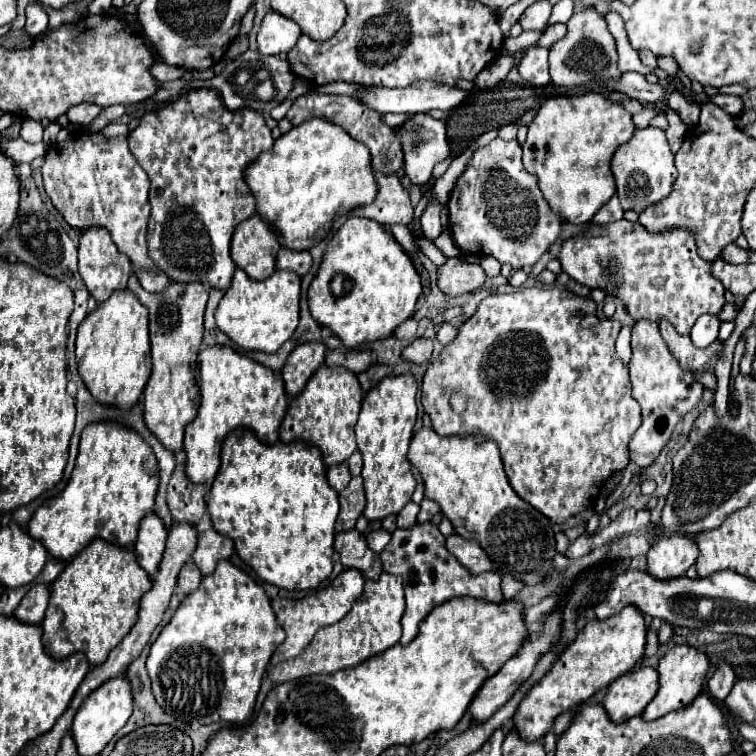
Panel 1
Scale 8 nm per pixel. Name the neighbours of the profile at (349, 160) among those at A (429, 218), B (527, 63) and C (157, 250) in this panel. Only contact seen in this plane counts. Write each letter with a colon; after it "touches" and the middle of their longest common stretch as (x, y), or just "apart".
A: apart
B: apart
C: touches (244, 175)

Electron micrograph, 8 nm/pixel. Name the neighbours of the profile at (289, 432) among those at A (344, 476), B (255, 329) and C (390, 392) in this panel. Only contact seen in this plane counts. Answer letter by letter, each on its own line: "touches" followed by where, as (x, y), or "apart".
A: touches (336, 464)
B: apart
C: touches (357, 422)

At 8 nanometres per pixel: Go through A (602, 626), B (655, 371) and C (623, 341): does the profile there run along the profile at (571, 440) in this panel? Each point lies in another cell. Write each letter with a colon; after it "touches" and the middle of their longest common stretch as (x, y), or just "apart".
A: apart
B: touches (640, 412)
C: touches (615, 348)

